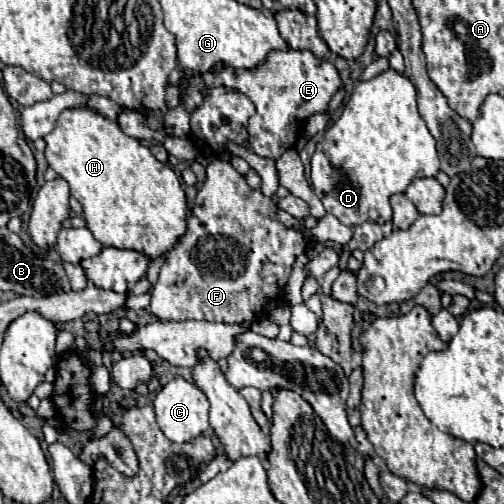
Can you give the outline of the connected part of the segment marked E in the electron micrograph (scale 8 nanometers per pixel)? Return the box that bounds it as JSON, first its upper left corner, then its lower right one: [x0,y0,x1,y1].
[186,50,342,158]

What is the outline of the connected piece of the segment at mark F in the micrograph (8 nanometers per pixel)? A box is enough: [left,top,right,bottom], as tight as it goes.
[146,158,306,324]

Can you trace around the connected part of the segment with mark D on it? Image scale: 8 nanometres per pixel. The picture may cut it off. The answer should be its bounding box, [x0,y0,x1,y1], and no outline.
[312,70,440,226]

